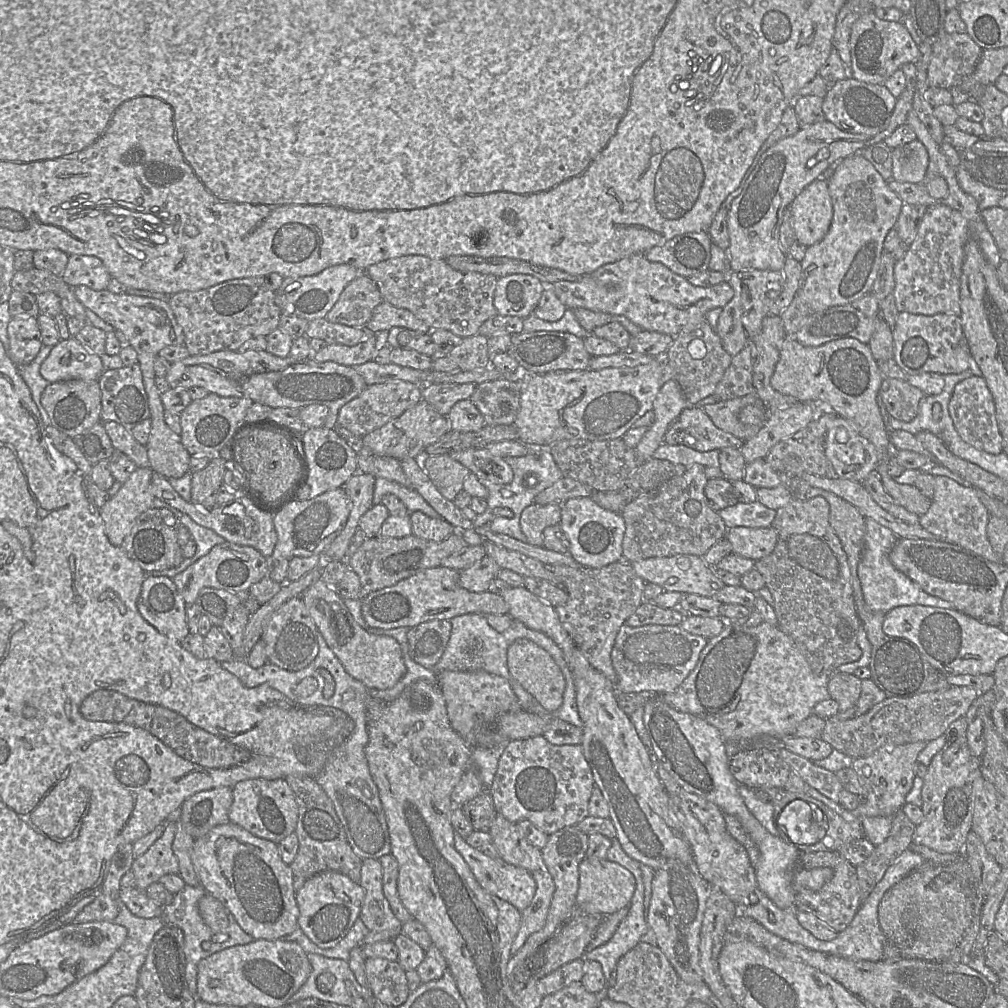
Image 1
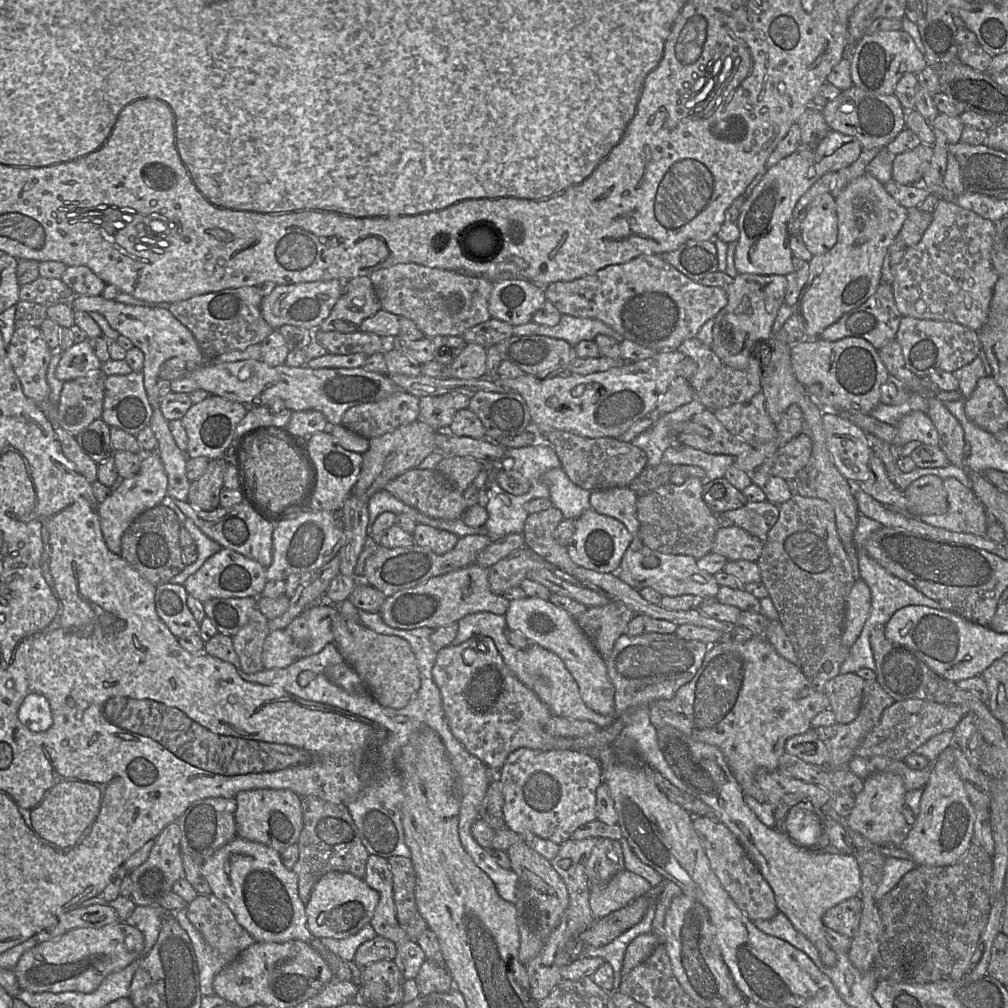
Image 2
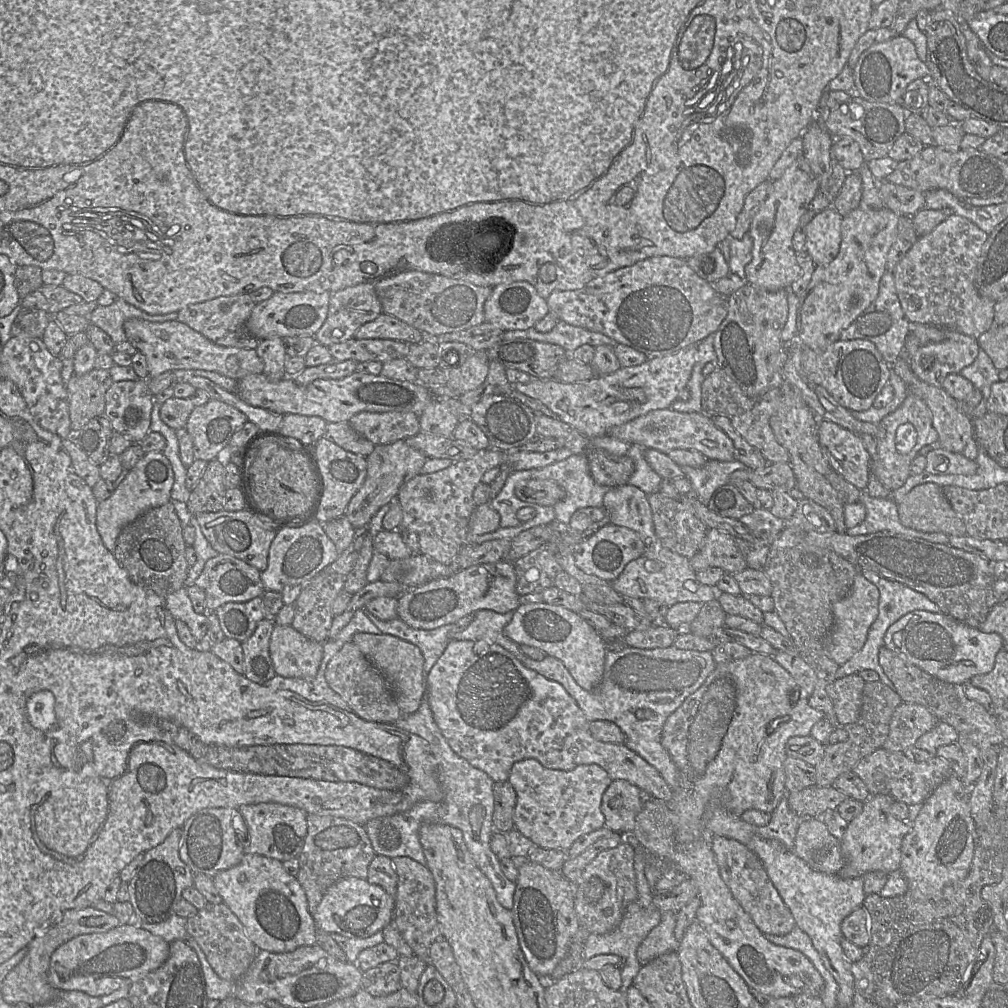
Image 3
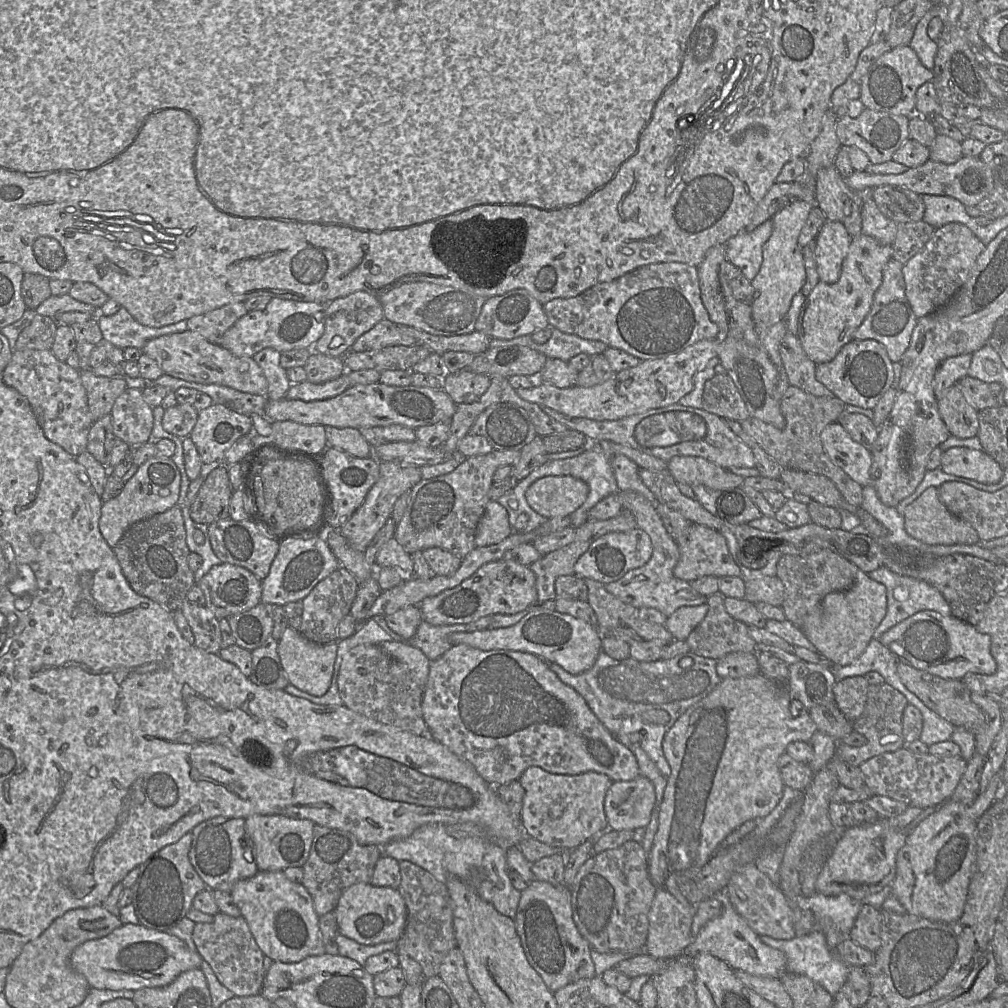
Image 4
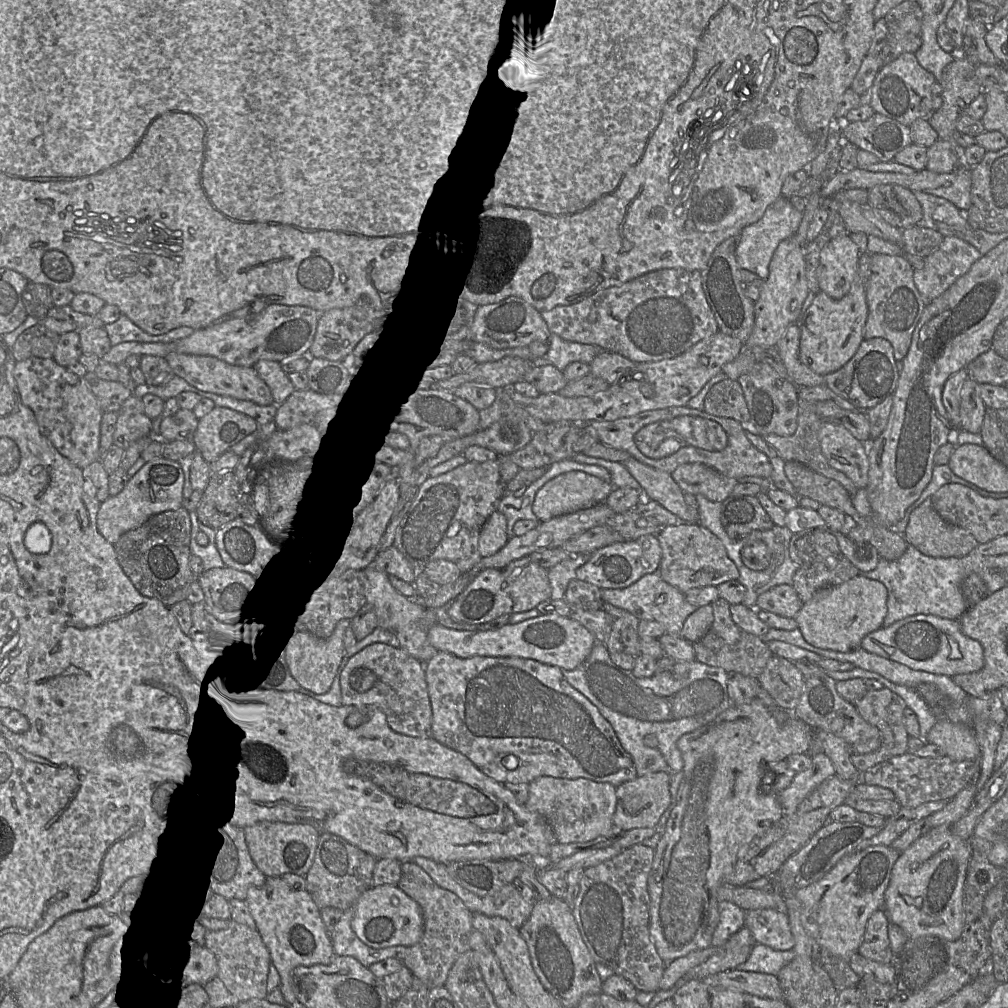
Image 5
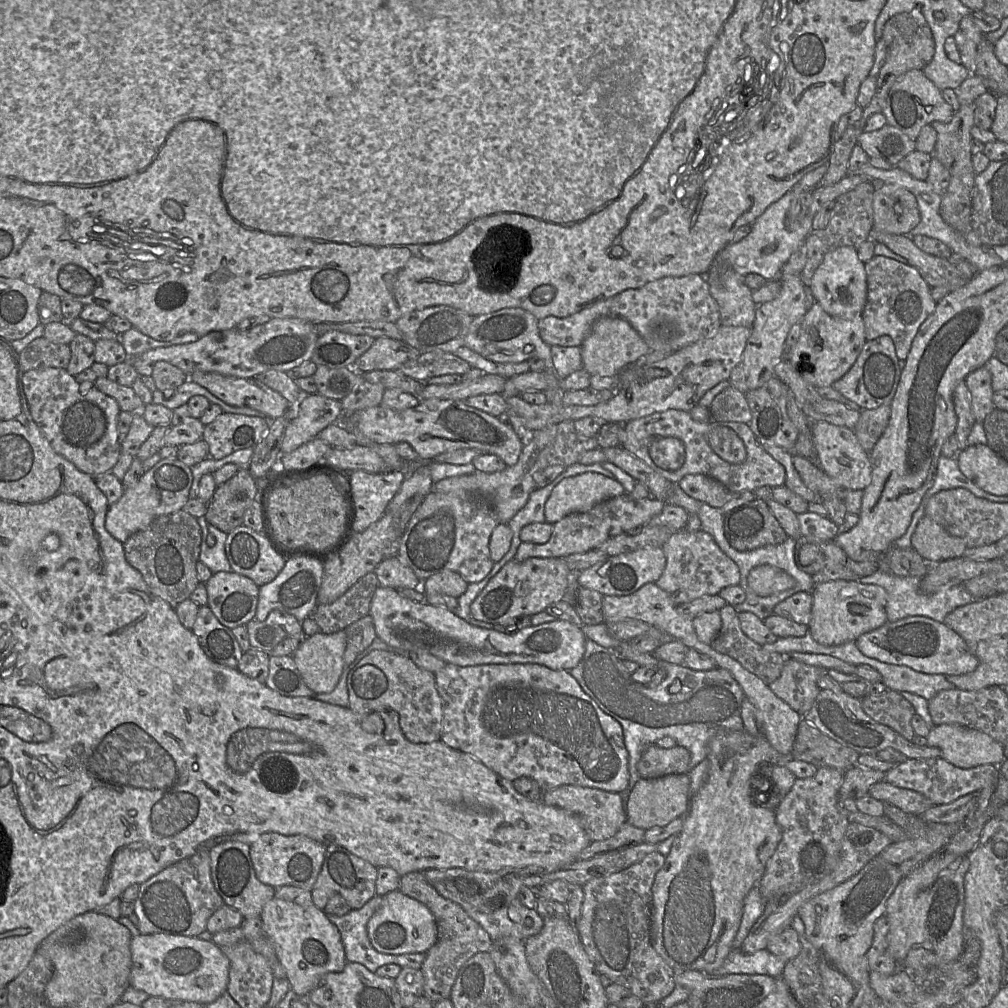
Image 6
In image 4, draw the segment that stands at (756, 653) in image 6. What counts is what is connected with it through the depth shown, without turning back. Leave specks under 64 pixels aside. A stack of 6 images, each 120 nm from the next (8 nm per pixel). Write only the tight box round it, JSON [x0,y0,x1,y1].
[686,593,757,660]

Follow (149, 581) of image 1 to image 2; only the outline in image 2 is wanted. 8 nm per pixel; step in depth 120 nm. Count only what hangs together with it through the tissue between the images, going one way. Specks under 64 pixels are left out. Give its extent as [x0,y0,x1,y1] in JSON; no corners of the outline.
[155,582,200,638]

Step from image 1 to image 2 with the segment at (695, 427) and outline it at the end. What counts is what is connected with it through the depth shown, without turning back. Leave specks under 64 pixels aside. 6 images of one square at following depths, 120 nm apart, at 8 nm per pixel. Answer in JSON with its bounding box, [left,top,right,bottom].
[678,410,753,456]

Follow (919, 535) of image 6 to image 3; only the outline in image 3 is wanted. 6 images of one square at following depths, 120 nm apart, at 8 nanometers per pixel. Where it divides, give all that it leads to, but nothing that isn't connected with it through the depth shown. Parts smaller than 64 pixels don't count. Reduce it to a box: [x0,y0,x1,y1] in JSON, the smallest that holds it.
[898,482,966,536]

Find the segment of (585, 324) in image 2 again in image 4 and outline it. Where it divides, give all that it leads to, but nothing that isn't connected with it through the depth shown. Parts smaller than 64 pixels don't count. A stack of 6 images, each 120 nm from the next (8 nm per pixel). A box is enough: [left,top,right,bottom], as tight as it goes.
[489,328,608,362]

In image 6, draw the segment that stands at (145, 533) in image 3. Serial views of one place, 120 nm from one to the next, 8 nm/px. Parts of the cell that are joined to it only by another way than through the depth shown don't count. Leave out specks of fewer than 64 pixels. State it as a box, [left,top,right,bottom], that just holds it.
[123,510,202,608]

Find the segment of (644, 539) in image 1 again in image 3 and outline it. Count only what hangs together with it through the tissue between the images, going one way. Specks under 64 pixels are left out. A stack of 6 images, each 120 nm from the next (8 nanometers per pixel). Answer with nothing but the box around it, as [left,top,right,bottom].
[648,491,709,559]

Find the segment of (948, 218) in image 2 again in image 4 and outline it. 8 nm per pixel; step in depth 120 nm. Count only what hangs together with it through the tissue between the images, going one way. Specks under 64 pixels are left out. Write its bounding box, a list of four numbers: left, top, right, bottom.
[902,223,985,319]

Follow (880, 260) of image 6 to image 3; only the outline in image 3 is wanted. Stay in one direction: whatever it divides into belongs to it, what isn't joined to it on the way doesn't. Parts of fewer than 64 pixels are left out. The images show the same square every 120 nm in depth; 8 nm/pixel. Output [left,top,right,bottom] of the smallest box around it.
[839,270,910,365]

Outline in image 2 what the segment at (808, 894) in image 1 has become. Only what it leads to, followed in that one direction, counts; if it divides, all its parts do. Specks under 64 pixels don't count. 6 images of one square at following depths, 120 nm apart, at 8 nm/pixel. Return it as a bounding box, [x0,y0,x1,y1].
[822,896,861,939]

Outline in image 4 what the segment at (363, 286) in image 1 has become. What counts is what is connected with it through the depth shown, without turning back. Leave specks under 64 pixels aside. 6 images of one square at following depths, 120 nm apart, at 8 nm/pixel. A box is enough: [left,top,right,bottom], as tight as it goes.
[312,291,384,357]

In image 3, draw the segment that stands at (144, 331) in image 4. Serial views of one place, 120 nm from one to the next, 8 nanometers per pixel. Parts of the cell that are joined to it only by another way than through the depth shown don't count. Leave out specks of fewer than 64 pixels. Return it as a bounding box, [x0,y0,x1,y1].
[88,298,178,344]

